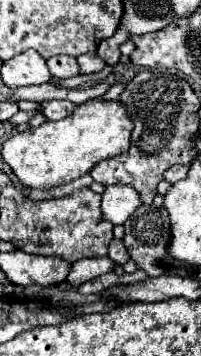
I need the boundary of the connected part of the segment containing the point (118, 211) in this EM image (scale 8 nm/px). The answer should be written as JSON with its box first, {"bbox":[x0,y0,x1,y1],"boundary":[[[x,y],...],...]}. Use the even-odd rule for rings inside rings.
{"bbox":[102,186,140,224],"boundary":[[[106,186],[102,194],[102,212],[112,224],[124,224],[140,204],[140,196],[132,186]]]}

